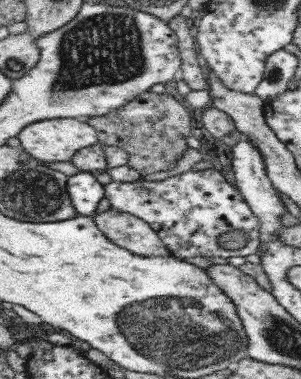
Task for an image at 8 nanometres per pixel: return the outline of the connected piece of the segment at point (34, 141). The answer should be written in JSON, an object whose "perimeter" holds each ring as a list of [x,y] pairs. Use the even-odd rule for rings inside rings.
{"perimeter":[[[59,118],[41,120],[31,124],[31,127],[23,128],[23,132],[17,137],[20,147],[28,154],[44,162],[71,162],[79,150],[99,143],[97,131],[90,122],[80,122],[76,118]]]}

